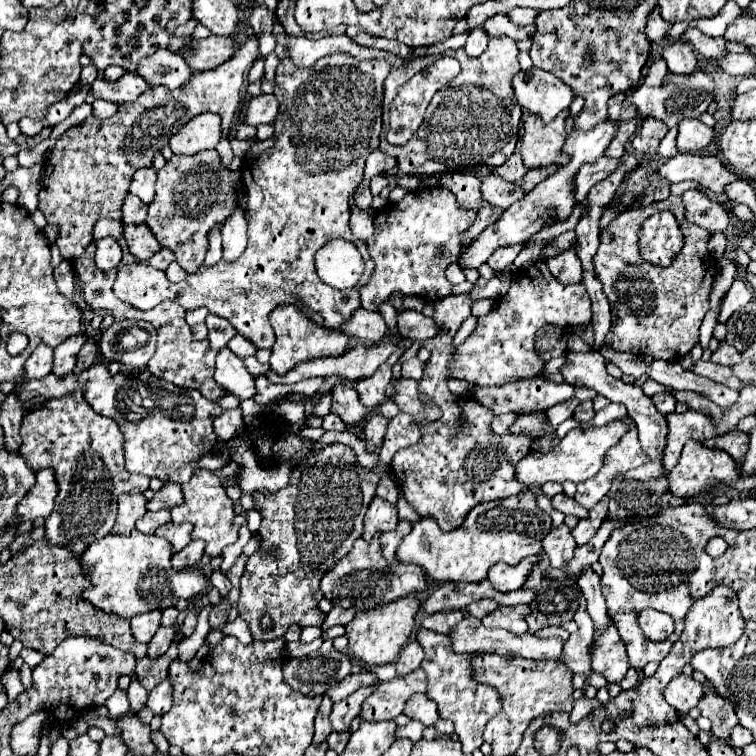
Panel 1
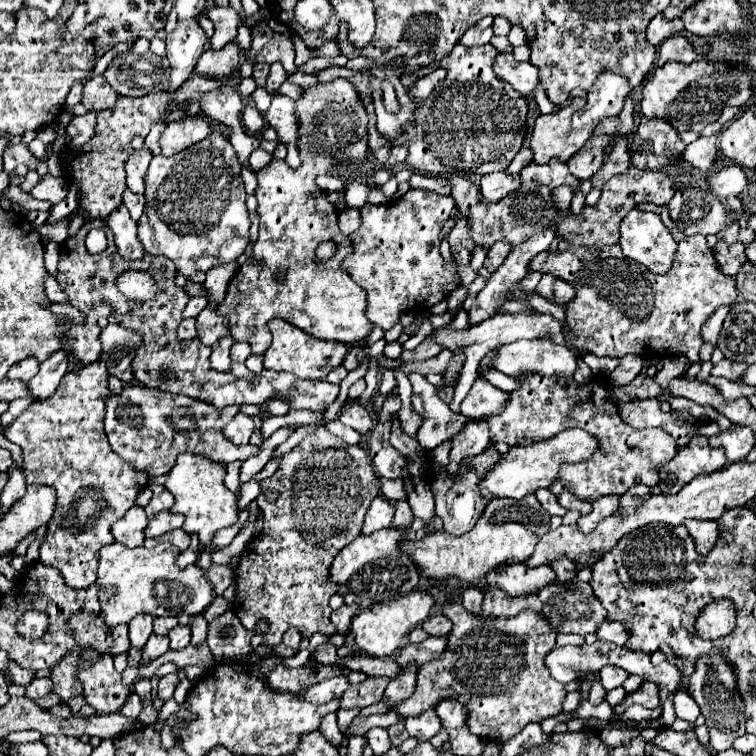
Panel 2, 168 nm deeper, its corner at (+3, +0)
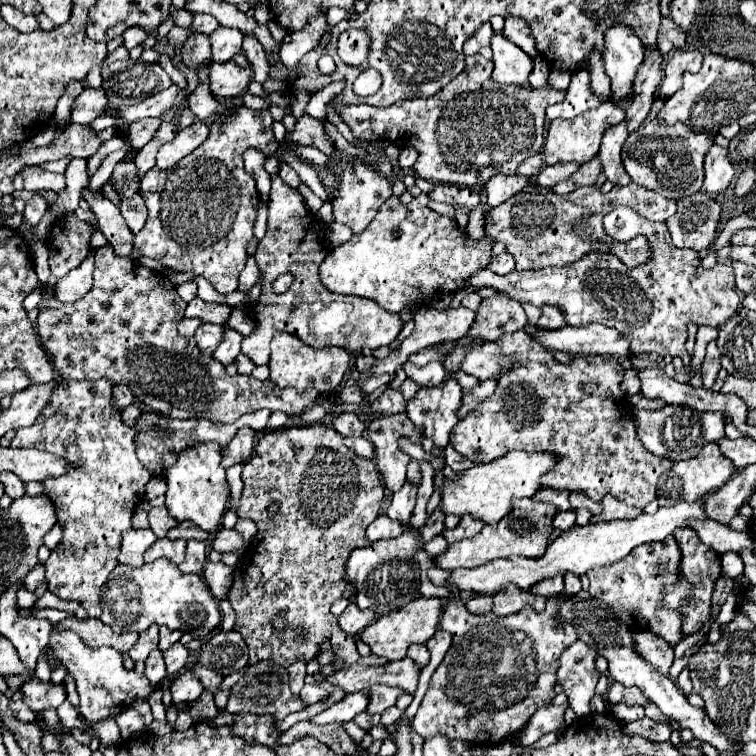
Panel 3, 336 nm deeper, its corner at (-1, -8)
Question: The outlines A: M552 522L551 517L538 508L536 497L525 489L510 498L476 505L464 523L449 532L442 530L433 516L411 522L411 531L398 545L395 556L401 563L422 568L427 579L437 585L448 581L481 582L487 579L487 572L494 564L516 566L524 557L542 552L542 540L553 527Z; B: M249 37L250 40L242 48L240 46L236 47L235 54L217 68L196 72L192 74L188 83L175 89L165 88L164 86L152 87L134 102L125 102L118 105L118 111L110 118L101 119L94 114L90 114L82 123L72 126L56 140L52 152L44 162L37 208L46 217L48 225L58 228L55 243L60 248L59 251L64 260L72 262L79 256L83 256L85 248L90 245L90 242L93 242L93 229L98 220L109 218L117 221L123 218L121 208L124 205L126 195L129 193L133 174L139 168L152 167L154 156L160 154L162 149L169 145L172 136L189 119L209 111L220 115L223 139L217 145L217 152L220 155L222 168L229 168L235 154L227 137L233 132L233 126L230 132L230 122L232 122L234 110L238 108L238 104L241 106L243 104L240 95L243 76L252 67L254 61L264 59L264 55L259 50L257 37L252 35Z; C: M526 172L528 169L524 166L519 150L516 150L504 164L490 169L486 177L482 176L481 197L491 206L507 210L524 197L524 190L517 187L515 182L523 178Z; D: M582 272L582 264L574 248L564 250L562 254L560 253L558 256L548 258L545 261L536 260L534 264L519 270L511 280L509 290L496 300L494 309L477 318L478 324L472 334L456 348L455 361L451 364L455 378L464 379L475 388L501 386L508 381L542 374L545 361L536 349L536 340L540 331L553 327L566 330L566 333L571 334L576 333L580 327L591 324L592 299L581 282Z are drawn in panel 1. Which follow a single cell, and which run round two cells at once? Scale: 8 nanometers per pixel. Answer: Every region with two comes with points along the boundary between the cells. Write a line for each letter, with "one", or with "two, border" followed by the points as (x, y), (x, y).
A: one
B: one
C: two, border (489, 171), (500, 178), (514, 183)
D: two, border (545, 261), (549, 271), (563, 283), (580, 281)

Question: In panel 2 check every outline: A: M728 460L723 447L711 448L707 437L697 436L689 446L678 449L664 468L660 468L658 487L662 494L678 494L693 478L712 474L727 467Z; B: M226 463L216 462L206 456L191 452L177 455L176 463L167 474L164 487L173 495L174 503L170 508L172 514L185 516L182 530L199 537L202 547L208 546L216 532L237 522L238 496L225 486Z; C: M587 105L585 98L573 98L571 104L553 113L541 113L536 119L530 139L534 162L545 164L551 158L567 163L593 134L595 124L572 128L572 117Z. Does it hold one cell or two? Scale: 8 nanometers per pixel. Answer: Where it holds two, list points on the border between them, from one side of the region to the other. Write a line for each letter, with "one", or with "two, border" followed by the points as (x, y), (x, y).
A: one
B: one
C: one

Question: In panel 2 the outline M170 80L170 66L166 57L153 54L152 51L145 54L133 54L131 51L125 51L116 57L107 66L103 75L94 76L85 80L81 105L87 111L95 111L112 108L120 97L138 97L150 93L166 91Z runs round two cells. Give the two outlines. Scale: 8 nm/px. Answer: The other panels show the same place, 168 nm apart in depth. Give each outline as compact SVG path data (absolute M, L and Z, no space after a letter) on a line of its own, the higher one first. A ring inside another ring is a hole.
M125 51L107 66L102 75L119 97L138 97L166 91L170 80L170 66L166 57L153 54L133 54Z
M97 75L85 80L81 105L87 111L99 113L100 110L112 108L118 98L120 98L119 95L113 91L109 83L106 83L105 78L102 75Z

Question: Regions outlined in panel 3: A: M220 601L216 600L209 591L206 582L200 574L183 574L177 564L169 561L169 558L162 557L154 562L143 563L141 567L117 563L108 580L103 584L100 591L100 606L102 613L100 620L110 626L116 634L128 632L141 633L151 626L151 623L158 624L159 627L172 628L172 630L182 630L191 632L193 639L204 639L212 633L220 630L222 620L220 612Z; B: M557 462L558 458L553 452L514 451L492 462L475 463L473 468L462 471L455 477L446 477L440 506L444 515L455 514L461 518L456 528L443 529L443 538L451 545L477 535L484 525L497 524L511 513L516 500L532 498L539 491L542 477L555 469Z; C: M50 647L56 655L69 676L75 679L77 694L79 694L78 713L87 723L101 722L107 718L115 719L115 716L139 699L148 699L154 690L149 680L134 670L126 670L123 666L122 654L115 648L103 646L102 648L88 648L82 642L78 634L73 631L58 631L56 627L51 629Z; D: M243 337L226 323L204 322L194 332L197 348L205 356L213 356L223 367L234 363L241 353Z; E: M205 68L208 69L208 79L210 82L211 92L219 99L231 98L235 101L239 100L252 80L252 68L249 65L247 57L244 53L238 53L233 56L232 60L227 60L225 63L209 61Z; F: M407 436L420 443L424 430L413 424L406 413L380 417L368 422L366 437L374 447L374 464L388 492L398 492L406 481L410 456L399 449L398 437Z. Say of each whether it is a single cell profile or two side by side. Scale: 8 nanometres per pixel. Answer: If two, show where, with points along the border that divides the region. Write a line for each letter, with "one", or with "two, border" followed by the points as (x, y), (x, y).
A: one
B: two, border (461, 517), (464, 514), (472, 514), (484, 524)
C: one
D: two, border (226, 326), (220, 342), (212, 355)
E: one
F: one

